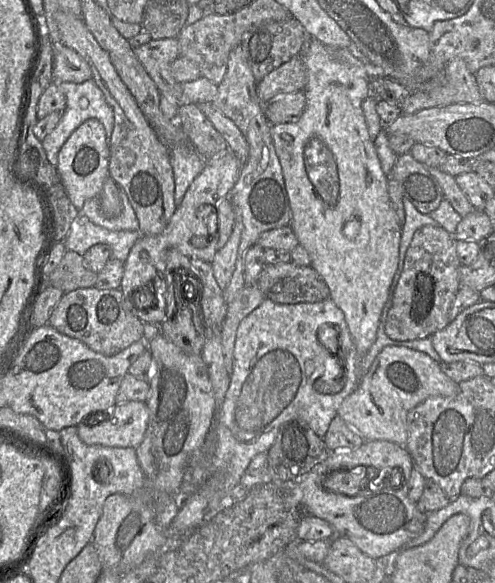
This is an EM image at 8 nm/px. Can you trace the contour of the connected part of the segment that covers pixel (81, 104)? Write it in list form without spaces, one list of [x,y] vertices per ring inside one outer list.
[[[93,79],[82,83],[62,82],[58,84],[58,89],[65,95],[66,107],[57,126],[44,138],[42,146],[47,160],[53,166],[57,166],[58,153],[72,132],[87,119],[97,119],[105,129],[105,134],[109,142],[114,128],[114,114],[110,105],[106,102],[104,94],[97,87]]]

